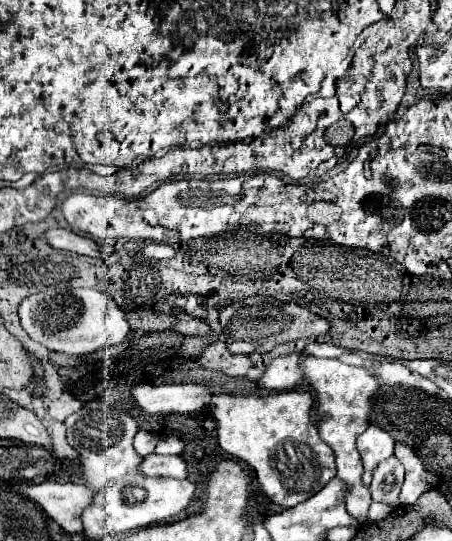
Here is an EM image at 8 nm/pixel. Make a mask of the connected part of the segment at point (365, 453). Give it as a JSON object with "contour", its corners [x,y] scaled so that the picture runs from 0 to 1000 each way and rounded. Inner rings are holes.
{"contour":[[[816,787],[794,810],[790,810],[790,832],[803,847],[803,858],[808,858],[808,891],[816,895],[821,891],[821,869],[869,843],[869,824],[874,824],[874,813],[838,787]]]}

